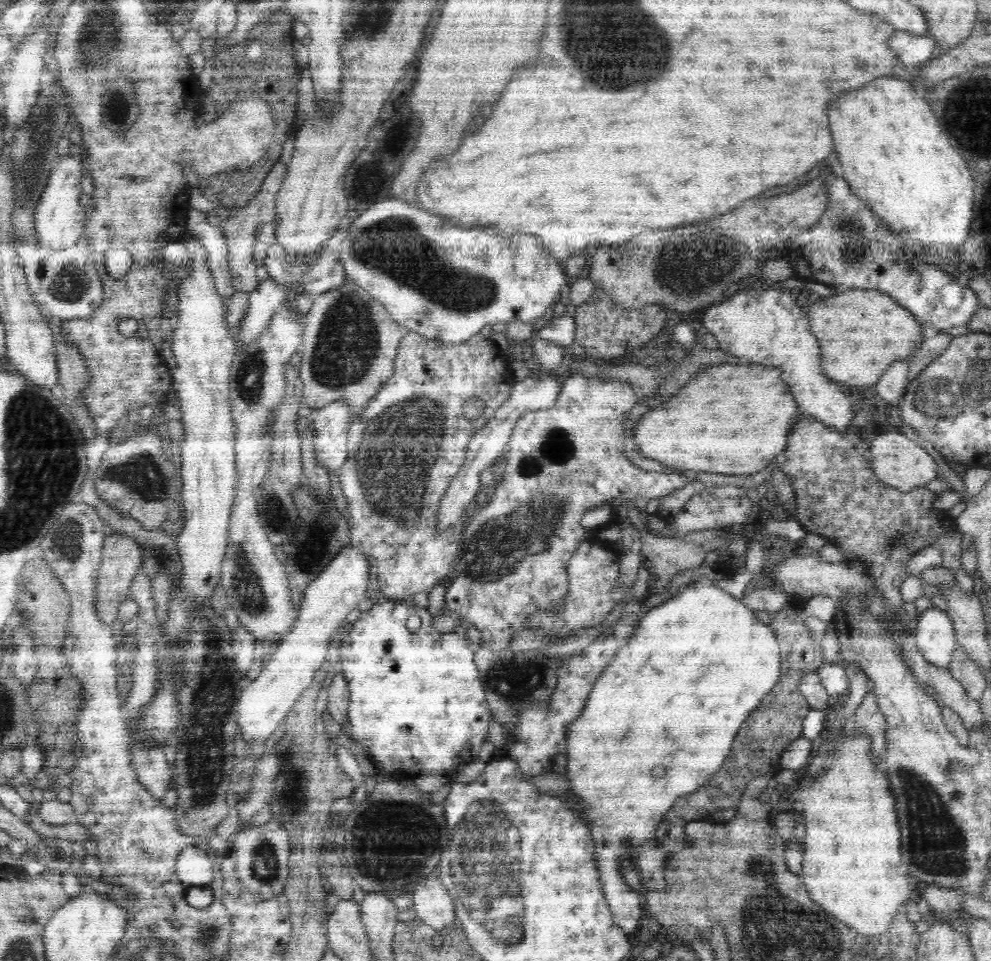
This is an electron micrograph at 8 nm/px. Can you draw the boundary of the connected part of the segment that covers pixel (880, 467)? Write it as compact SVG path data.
M899 427L884 428L870 444L867 456L876 478L900 492L910 492L936 478L942 478L938 465L916 441L908 439Z

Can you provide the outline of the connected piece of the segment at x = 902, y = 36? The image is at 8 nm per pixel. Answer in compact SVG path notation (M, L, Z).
M895 30L890 36L890 47L903 69L916 69L936 57L936 42L930 35L916 36L908 31Z

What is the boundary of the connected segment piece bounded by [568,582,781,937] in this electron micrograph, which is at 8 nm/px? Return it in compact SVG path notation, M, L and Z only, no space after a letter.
M702 582L685 586L674 597L669 598L662 604L658 604L658 606L654 606L654 608L643 614L630 640L618 649L618 653L614 656L614 660L610 662L610 666L605 668L605 672L602 672L602 676L594 684L594 688L590 692L590 698L588 698L588 704L584 708L580 720L576 720L570 726L570 732L568 732L568 780L574 786L574 794L578 794L582 798L582 804L584 804L584 810L586 810L586 820L588 820L588 826L590 826L594 842L596 842L594 852L598 856L598 870L600 870L598 873L600 873L600 880L602 880L604 897L606 897L614 923L628 937L634 934L640 925L643 895L633 892L624 882L619 871L621 862L624 860L624 854L628 852L624 848L624 844L631 844L631 848L634 850L646 846L648 840L654 836L662 817L668 812L668 808L676 802L676 798L680 798L680 796L684 796L688 792L695 792L708 782L714 772L718 772L722 768L726 756L729 756L732 750L734 736L740 731L742 722L745 724L750 714L761 706L762 700L772 692L772 688L777 686L780 676L781 651L779 650L778 641L776 641L776 635L774 635L770 625L760 622L754 616L754 611L742 604L742 599L734 598L722 588L711 583Z

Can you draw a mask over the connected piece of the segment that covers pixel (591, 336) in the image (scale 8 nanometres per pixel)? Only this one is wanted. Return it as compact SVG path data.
M595 293L587 303L577 308L574 317L576 325L574 343L584 346L584 352L600 361L607 361L619 357L626 350L632 350L658 334L668 318L668 312L662 305L647 305L645 308L630 309L614 303L610 295Z

